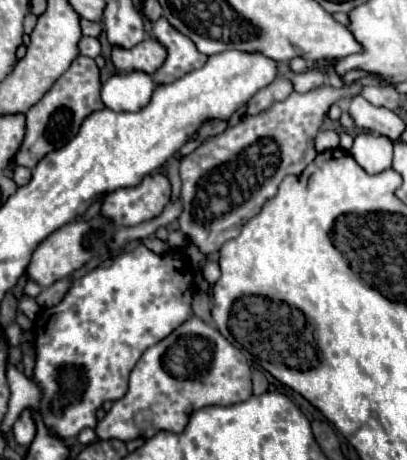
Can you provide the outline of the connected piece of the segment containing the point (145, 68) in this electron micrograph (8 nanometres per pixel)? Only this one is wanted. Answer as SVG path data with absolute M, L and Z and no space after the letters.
M148 38L130 50L112 50L112 62L120 72L144 72L152 76L164 64L164 60L166 48L156 38Z

